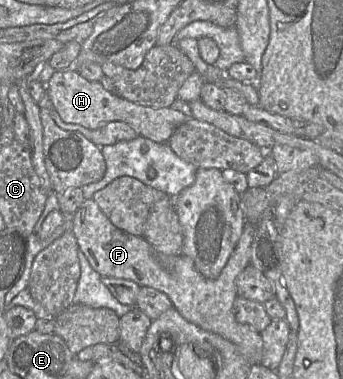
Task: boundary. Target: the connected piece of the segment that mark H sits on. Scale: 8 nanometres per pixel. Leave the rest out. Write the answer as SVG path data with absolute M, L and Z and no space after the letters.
M56 70L46 83L46 92L66 123L96 130L110 122L125 122L140 136L167 143L174 131L190 117L170 107L152 108L126 100L108 91L100 81L89 81L75 70Z

